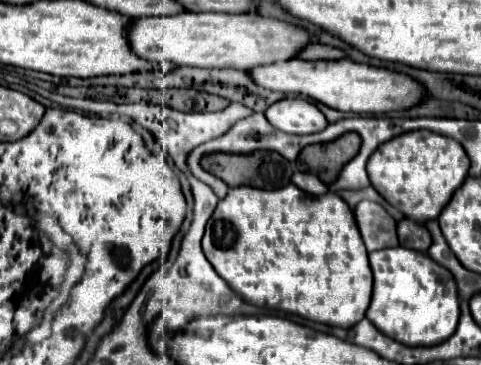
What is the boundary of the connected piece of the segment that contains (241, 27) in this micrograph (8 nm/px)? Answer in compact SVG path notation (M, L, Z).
M184 11L178 15L136 17L124 27L124 37L128 39L128 45L136 57L152 63L170 61L186 67L232 67L240 71L292 59L304 43L310 43L306 29L254 13Z

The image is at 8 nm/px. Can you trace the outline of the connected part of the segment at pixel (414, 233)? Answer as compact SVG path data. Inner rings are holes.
M402 219L398 223L398 239L400 239L402 247L422 251L422 253L428 251L430 243L432 243L428 229L424 225L412 221L412 219Z

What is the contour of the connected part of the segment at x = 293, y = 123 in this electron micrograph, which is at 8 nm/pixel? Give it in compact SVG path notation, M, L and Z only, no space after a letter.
M288 97L274 103L264 115L272 127L290 135L318 133L328 125L326 117L314 103L298 97Z

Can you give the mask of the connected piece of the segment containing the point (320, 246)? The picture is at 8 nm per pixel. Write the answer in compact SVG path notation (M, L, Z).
M296 185L266 191L252 187L232 187L218 203L206 223L202 239L204 255L216 273L246 301L258 307L274 307L310 321L352 327L370 305L372 271L368 251L360 239L352 209L336 195L304 195Z

